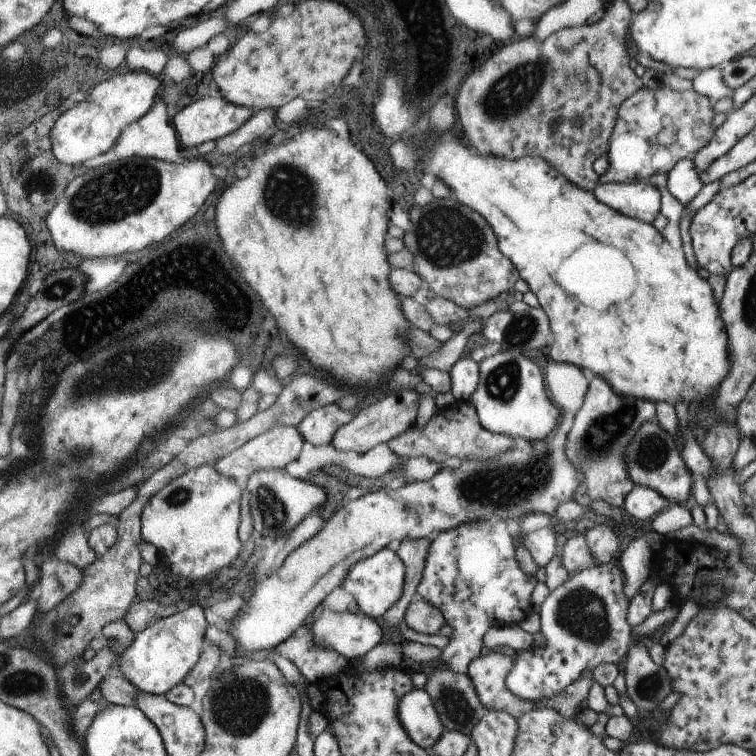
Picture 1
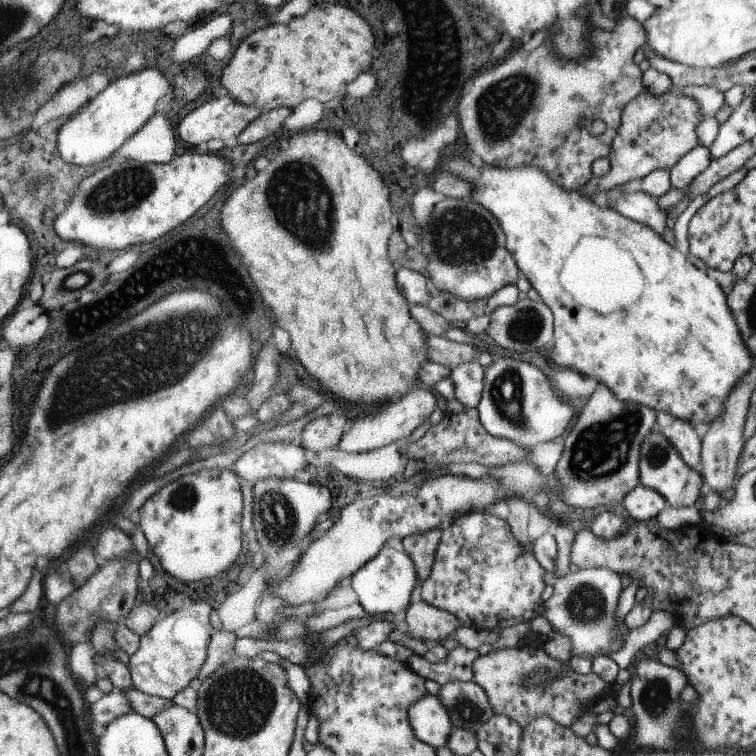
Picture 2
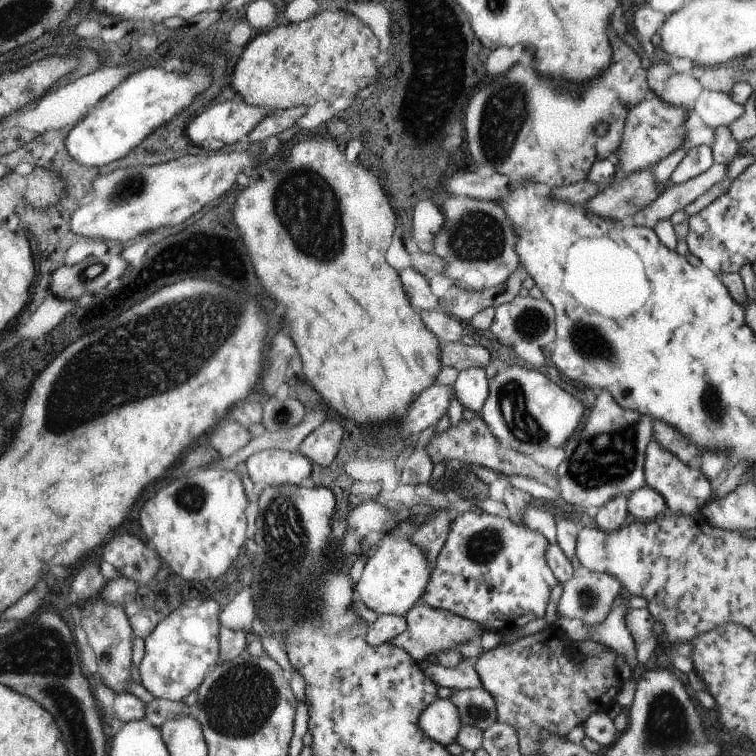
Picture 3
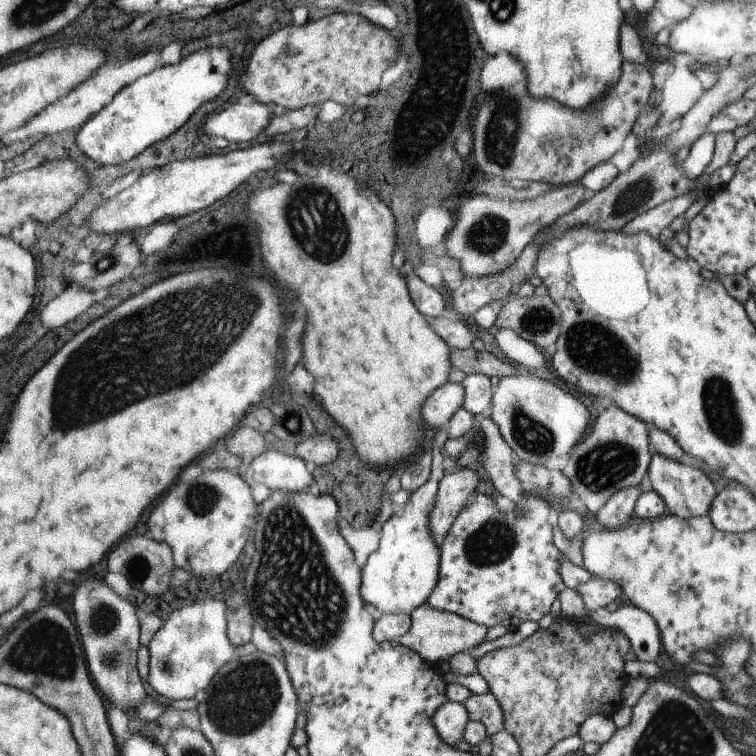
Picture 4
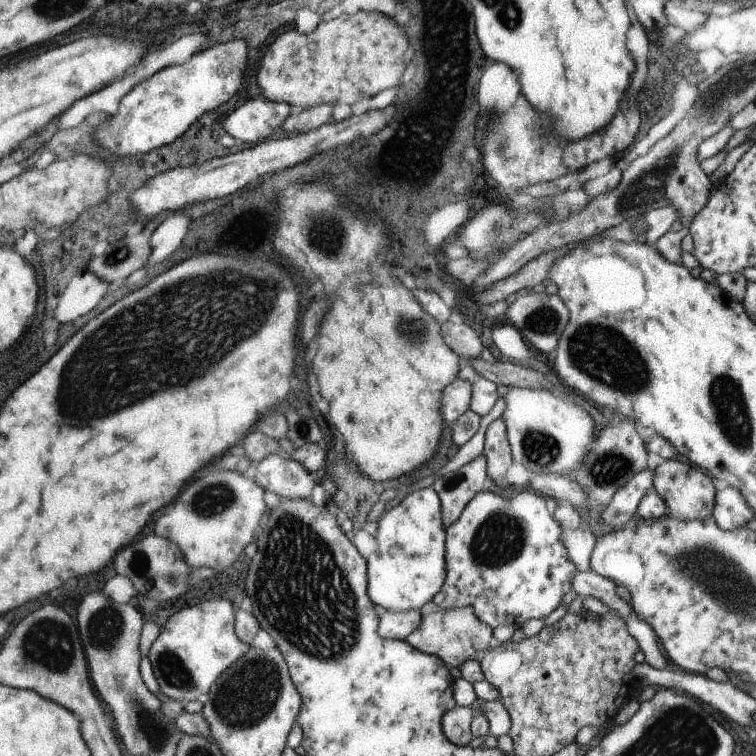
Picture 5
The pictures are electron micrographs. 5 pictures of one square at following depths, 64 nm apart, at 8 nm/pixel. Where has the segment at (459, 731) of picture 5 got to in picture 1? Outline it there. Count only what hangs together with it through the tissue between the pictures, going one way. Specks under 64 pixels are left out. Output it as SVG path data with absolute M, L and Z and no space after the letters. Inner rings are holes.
M411 688L409 692L397 698L395 718L405 730L407 738L423 750L429 750L443 732L429 694L417 688Z

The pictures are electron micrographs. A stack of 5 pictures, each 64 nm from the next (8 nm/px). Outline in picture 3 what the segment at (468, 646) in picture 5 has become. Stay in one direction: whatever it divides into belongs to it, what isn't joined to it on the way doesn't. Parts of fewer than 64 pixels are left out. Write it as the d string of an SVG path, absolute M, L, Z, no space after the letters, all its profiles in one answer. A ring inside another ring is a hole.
M417 602L413 608L409 608L407 614L401 616L401 620L405 620L405 630L401 630L401 634L391 638L387 644L393 650L403 650L415 662L417 660L427 660L429 654L439 654L443 650L453 650L457 644L465 642L467 638L475 640L483 634L481 626L475 626L475 622L467 622L467 618L461 618L461 616L451 614L447 610L431 608L429 604L423 604L423 602Z

